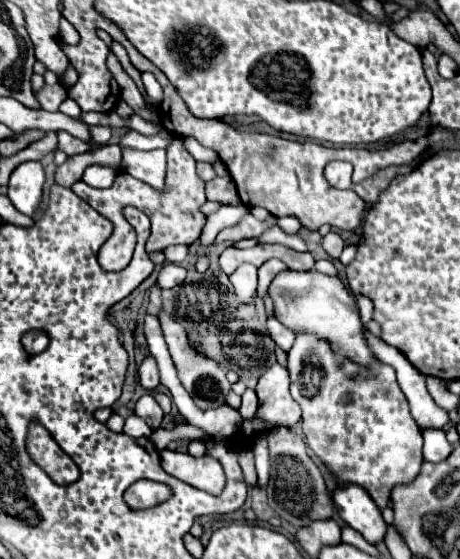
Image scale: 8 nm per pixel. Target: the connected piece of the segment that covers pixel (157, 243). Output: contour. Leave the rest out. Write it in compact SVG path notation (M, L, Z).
M173 138L167 151L167 169L165 177L165 190L155 190L153 186L133 178L127 172L118 172L116 178L111 184L111 188L91 188L85 182L75 182L71 186L71 190L83 198L91 208L95 208L99 214L103 214L105 218L109 218L115 226L115 232L110 236L103 246L100 248L97 259L103 270L109 272L119 272L123 270L130 262L135 248L135 230L129 226L129 222L123 216L123 208L125 206L135 206L137 210L141 210L143 214L147 214L151 218L151 236L147 240L147 252L163 252L167 246L173 244L187 244L191 246L205 222L207 216L201 212L201 206L207 202L205 198L205 182L197 178L195 174L195 158L187 152L183 138Z

